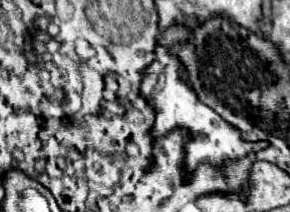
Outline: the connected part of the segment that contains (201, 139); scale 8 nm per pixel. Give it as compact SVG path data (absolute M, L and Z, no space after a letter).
M157 49L157 57L153 65L145 69L145 81L141 83L141 95L149 97L149 101L153 101L153 107L157 109L157 121L153 125L155 137L159 137L161 133L169 133L171 129L177 129L177 127L189 129L189 133L193 135L193 139L187 145L187 155L185 155L185 167L189 171L193 171L197 163L205 159L213 165L219 165L223 163L223 159L239 159L247 155L249 151L257 151L265 147L261 143L241 141L241 135L237 133L237 129L227 125L213 109L203 105L197 99L197 95L181 81L179 73L181 73L181 67L177 65L177 59L169 57L165 49Z

